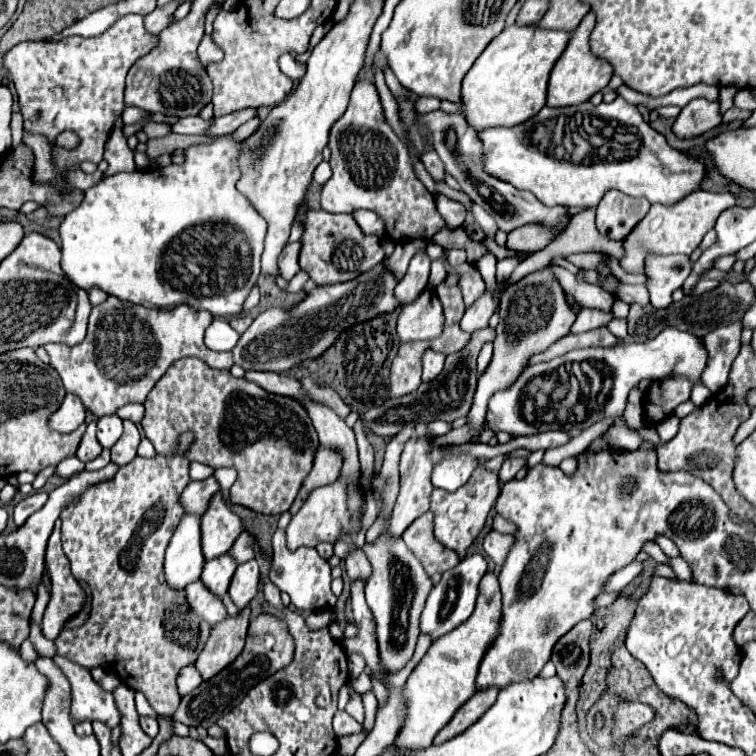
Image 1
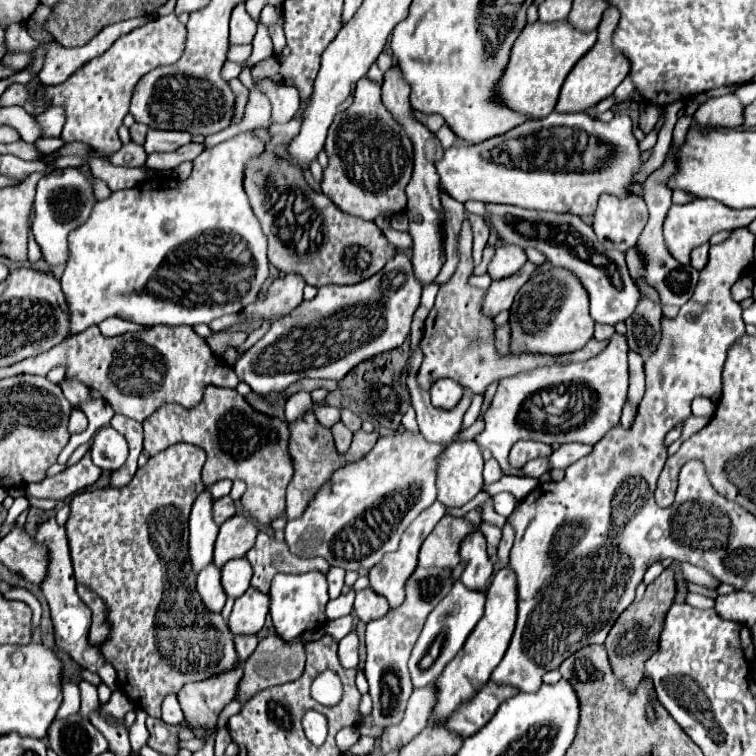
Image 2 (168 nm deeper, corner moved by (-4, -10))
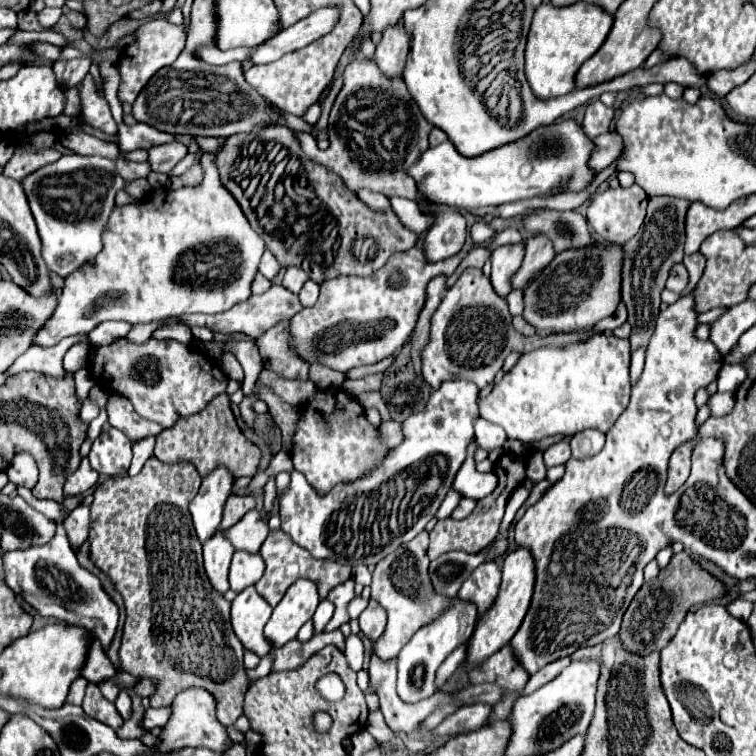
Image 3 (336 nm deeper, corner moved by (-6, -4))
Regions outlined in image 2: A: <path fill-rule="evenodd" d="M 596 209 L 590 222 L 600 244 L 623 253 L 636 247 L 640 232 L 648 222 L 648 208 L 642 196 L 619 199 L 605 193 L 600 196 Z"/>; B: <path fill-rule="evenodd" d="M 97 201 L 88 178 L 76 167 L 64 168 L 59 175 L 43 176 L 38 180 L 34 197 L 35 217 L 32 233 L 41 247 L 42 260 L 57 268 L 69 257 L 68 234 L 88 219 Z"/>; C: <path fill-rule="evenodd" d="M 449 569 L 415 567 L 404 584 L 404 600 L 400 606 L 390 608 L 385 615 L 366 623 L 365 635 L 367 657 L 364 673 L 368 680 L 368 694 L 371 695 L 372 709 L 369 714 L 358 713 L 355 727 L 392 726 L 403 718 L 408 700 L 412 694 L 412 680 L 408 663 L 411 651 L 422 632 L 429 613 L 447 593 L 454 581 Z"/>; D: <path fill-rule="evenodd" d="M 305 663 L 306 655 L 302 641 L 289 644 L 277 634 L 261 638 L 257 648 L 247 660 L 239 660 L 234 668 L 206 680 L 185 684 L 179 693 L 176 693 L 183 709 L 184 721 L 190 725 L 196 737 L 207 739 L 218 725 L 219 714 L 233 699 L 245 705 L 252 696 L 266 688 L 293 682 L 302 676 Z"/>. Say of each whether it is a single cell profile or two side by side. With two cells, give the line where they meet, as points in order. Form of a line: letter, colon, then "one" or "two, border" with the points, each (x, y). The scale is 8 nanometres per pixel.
A: one
B: one
C: one
D: two, border (243, 661), (243, 673), (235, 686), (234, 698)

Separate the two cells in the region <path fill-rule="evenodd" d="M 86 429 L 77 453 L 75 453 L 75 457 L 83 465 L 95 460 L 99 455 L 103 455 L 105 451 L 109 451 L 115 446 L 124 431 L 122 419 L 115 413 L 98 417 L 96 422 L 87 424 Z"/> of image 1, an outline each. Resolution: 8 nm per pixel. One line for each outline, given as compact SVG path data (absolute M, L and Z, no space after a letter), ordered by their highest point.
M115 413L98 417L96 421L96 437L99 445L105 451L115 446L119 438L123 435L124 427L122 419Z
M93 421L87 424L86 429L81 444L78 446L77 453L75 453L75 457L77 457L83 465L85 465L86 462L95 460L95 458L98 458L99 455L103 455L105 452L105 449L99 445L97 441L96 422Z

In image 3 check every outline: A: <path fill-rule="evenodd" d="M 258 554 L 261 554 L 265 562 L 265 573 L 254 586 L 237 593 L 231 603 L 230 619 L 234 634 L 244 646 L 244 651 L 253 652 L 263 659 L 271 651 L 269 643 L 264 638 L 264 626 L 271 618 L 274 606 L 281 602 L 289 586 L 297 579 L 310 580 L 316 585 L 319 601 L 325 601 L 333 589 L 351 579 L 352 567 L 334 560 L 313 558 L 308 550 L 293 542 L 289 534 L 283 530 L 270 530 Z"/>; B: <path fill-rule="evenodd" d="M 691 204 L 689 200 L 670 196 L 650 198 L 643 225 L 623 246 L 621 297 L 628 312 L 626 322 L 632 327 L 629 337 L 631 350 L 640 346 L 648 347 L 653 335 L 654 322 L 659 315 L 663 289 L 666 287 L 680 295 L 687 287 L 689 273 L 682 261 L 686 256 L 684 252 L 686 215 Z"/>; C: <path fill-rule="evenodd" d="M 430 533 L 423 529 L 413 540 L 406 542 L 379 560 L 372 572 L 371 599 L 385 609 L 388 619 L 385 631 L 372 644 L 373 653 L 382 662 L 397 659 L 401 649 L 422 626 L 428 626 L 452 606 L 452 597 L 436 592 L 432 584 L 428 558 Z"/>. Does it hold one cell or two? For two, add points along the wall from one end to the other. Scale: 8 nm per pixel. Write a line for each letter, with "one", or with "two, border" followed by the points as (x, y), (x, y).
A: two, border (254, 586), (256, 591), (273, 607)
B: two, border (681, 263), (678, 262), (670, 270), (665, 281), (666, 286)
C: one

